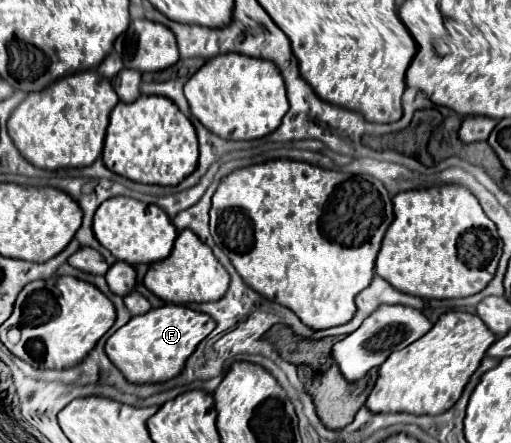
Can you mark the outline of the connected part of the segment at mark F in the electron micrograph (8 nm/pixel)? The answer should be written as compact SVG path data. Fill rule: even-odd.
M164 305L150 309L144 315L132 317L106 341L108 359L130 383L158 383L176 377L184 361L196 349L196 345L216 327L214 319L206 313L192 311L182 305ZM142 343L142 345L136 345Z

